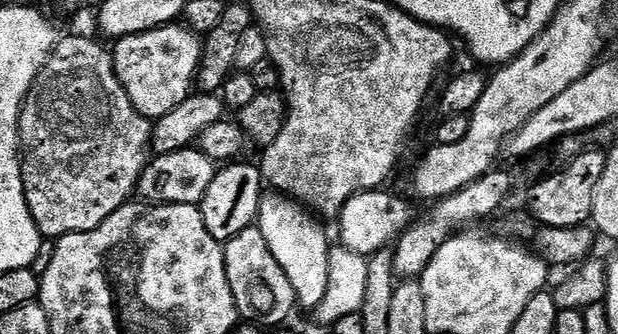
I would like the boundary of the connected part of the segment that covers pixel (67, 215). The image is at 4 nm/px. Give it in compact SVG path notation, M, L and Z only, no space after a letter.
M66 37L55 42L51 58L46 61L42 71L37 75L37 79L32 83L31 90L23 100L23 109L19 113L19 147L23 167L23 190L29 211L33 215L40 233L47 239L58 239L70 233L93 231L98 225L105 223L105 219L109 219L109 215L113 215L113 211L128 204L138 190L139 177L149 160L149 146L153 141L152 122L136 111L129 95L125 95L125 87L121 87L121 83L113 75L112 66L108 62L107 65L103 62L107 57L106 51L97 42L90 41L87 37Z

